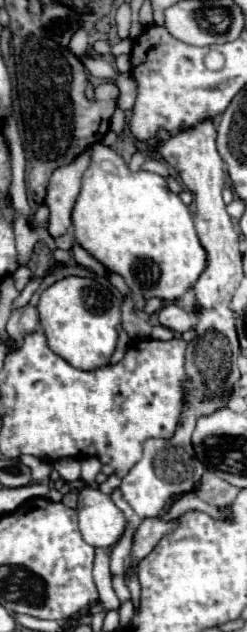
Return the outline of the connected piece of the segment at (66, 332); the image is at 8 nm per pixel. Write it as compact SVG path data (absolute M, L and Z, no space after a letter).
M67 276L49 286L39 300L41 326L49 348L79 370L95 370L109 362L121 324L121 300L93 278Z

